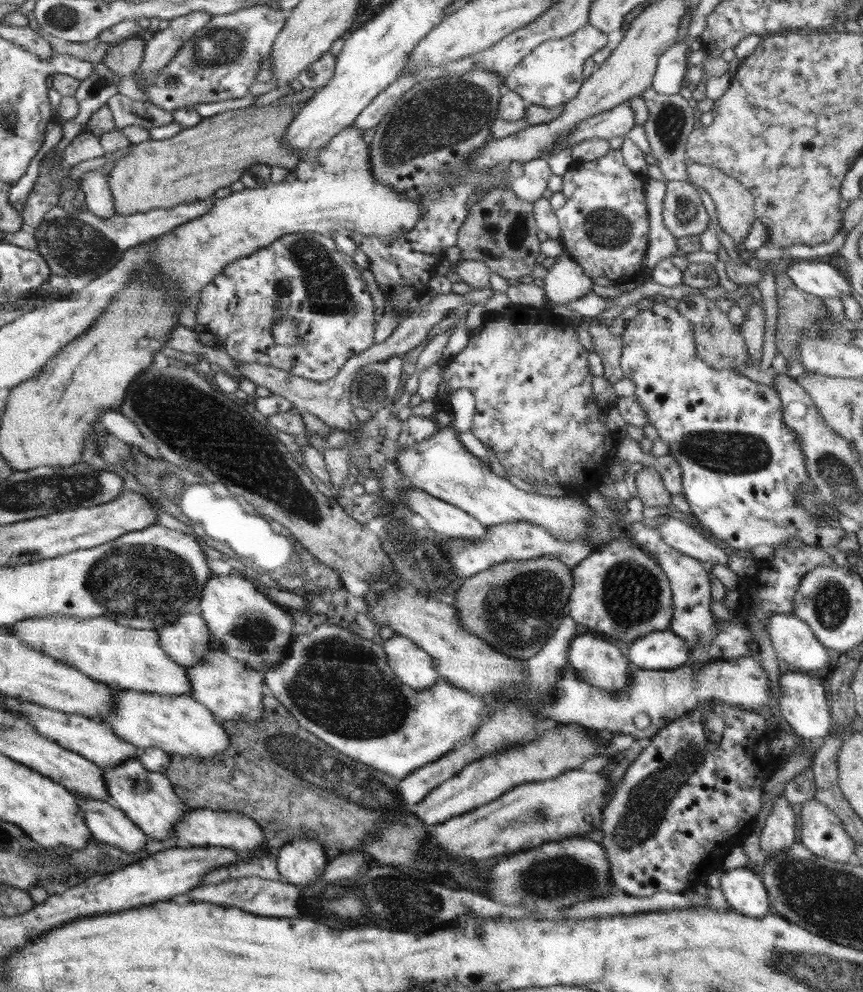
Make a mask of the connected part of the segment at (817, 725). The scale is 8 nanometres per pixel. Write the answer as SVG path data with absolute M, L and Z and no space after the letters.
M792 670L783 674L780 679L780 714L782 718L792 727L792 730L807 740L820 740L824 738L834 725L831 718L831 711L826 701L823 682L814 678L814 674L800 674L798 670Z

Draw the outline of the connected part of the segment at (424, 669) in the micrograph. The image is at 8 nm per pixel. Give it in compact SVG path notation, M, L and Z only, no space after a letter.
M394 635L382 641L382 647L387 654L387 663L392 668L396 677L412 689L422 690L432 688L438 682L438 671L433 663L433 658L422 650L413 640L404 635Z

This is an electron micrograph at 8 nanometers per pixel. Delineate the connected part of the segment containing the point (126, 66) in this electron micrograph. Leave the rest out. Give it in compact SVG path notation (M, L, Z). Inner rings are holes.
M136 35L112 44L108 54L101 60L114 74L132 75L138 71L145 51L146 40Z

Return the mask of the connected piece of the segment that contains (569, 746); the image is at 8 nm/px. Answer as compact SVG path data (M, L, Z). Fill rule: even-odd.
M570 723L558 724L556 729L543 731L542 734L538 735L536 739L534 739L532 743L528 743L528 745L514 747L514 749L504 751L496 757L484 757L480 761L475 761L466 765L452 778L445 780L440 786L433 788L413 809L413 816L418 819L418 822L422 822L422 824L433 828L440 823L444 823L446 820L455 818L462 813L474 811L475 808L496 800L507 790L522 784L522 782L532 782L532 780L536 782L556 778L566 772L564 770L568 770L568 768L577 769L584 764L586 760L595 757L605 757L608 760L612 760L614 756L618 756L620 752L616 754L611 740L611 734L605 731L598 732L598 730L588 729L582 727L582 725Z

